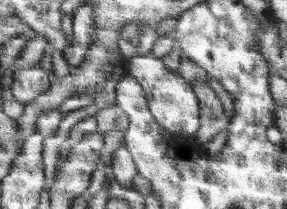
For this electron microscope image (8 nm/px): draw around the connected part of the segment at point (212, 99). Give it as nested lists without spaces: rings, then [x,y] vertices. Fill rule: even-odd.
[[[182,58],[175,72],[192,86],[200,104],[200,127],[195,137],[200,144],[207,144],[220,131],[225,130],[233,113],[233,98],[229,92],[207,75],[203,68],[189,58]]]

